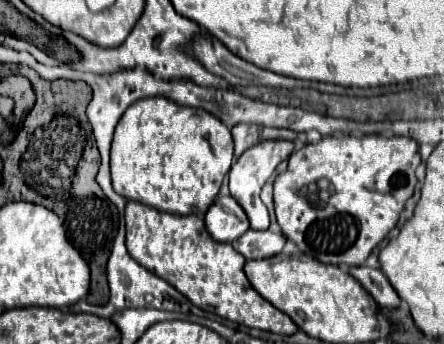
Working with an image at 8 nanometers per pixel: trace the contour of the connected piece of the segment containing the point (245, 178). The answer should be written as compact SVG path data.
M289 140L259 142L255 146L251 146L251 150L245 150L245 154L241 154L239 160L229 170L229 190L231 190L231 196L247 212L253 230L267 230L269 228L269 212L267 212L265 204L261 202L259 192L261 192L263 184L269 180L269 176L275 172L275 168L283 160L287 160L291 156L291 152L293 152L293 142L289 142Z

